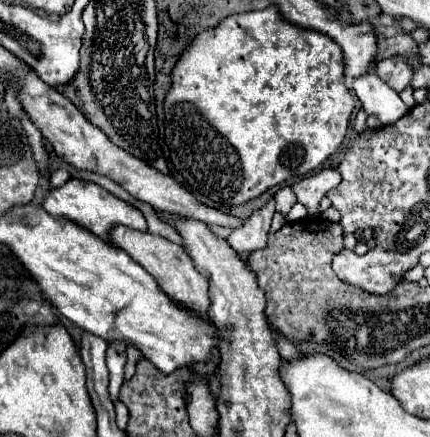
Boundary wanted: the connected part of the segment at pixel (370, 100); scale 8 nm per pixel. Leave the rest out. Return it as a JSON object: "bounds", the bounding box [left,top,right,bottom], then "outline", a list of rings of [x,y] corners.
{"bounds":[353,72,409,126],"outline":[[[367,72],[361,78],[353,80],[353,90],[361,100],[367,114],[373,114],[381,120],[383,126],[397,122],[409,112],[399,94],[389,88],[375,72]]]}

